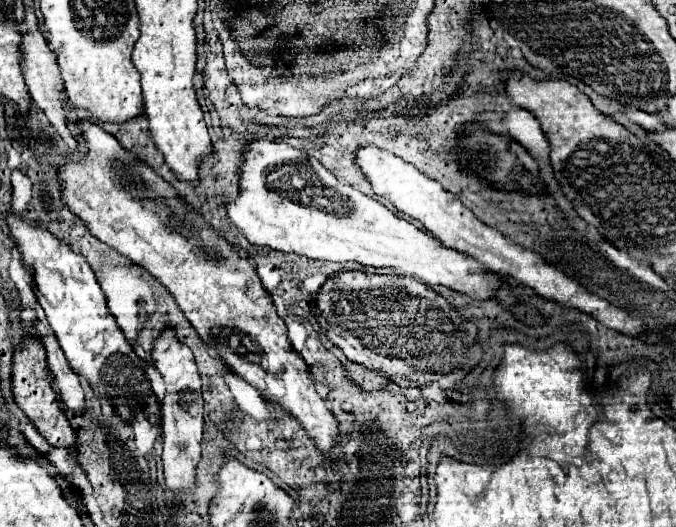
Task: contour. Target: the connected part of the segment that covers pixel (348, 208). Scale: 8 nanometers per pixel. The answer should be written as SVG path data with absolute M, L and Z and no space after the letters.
M258 138L256 142L252 142L244 156L240 174L240 196L228 204L228 218L254 246L294 252L314 260L358 262L362 266L384 268L398 276L412 276L422 284L442 284L446 288L464 292L474 300L486 300L496 296L506 308L512 308L514 304L514 298L506 288L498 290L498 276L488 272L472 256L442 246L436 238L432 238L424 230L418 230L412 222L398 218L398 214L390 212L384 204L368 198L362 192L354 192L352 186L346 188L346 184L342 184L334 174L330 174L316 158L304 156L300 150L288 146L286 142L270 142L266 138Z

